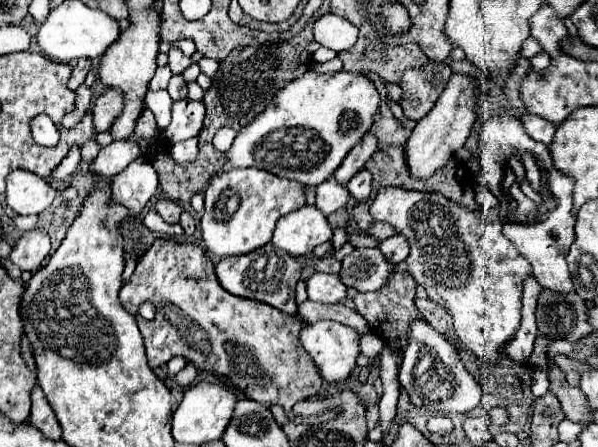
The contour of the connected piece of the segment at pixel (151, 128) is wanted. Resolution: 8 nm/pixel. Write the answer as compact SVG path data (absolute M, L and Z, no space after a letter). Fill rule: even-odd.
M144 109L144 113L140 115L138 123L136 123L136 135L140 135L142 139L152 139L156 135L156 121L154 121L154 115Z

